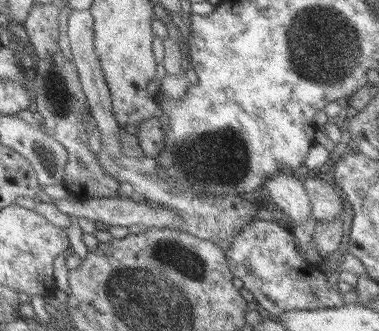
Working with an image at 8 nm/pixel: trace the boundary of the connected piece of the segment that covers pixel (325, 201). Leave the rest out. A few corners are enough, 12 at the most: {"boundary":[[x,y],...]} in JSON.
{"boundary":[[324,175],[302,178],[310,216],[328,222],[342,211],[339,188]]}

